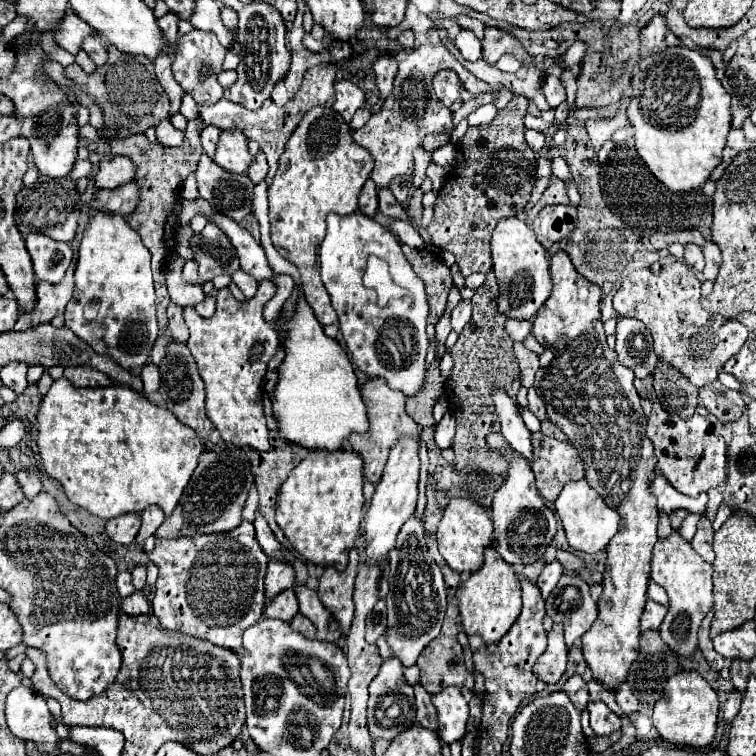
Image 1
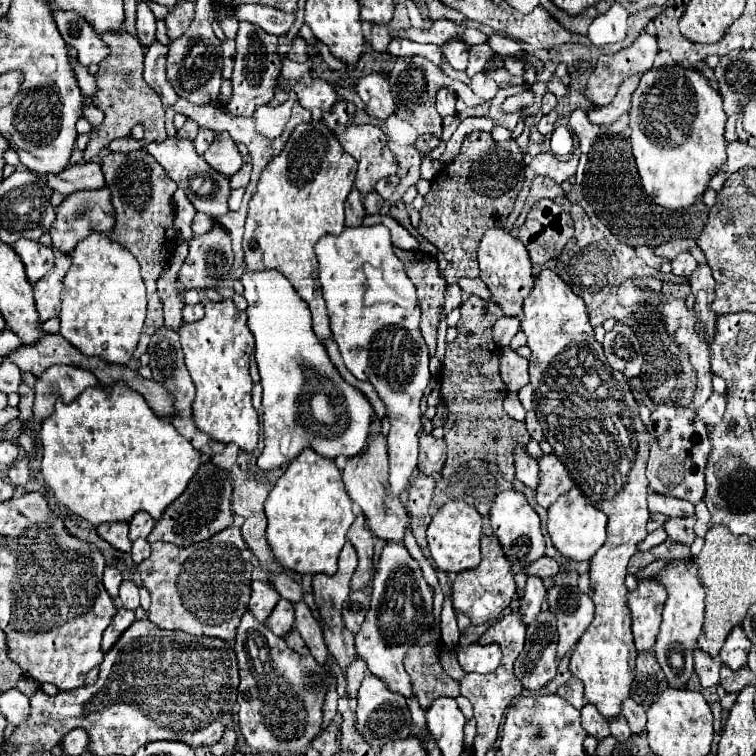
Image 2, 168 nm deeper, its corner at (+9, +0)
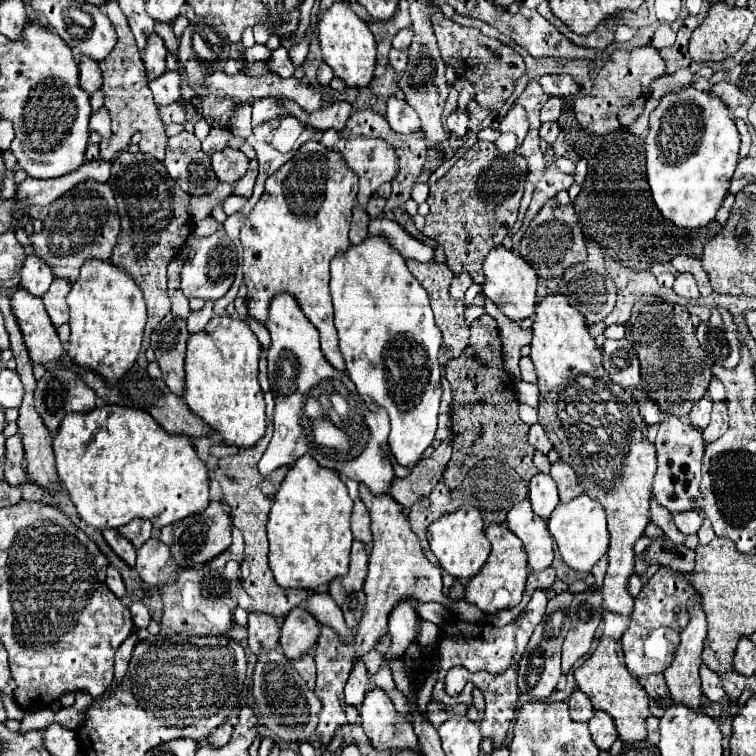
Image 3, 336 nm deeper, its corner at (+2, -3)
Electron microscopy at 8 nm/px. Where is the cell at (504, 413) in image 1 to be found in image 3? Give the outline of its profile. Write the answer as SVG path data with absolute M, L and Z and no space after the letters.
M536 474L528 484L528 500L532 504L532 510L548 520L552 510L558 506L558 492L556 484L550 474Z

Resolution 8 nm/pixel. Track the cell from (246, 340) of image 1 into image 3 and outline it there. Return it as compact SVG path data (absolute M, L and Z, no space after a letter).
M214 316L198 334L190 334L186 348L184 400L196 416L222 434L230 446L254 446L266 432L264 398L258 384L260 342L246 322Z

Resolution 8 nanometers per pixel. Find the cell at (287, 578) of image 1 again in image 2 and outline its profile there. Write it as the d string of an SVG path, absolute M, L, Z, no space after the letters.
M253 581L251 583L251 601L249 601L249 611L255 615L257 621L265 623L269 613L279 601L279 593L275 587L267 581Z

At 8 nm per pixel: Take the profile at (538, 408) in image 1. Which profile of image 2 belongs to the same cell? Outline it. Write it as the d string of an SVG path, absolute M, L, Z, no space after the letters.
M527 411L525 425L527 425L527 429L529 429L529 435L531 435L533 439L537 439L537 441L541 441L541 439L543 439L541 425L539 425L539 421L537 421L537 417L535 417L535 413L533 413L533 411Z

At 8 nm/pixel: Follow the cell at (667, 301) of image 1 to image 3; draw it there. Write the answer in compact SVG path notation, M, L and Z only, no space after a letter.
M702 398L700 402L696 402L696 404L694 404L692 412L688 414L688 422L690 422L690 424L694 424L694 428L704 430L704 428L706 428L706 424L710 422L710 412L712 412L712 402L710 402L710 400L706 400L706 398Z

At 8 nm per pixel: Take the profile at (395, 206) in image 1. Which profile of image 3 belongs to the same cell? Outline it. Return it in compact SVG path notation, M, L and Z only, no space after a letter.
M372 196L370 202L368 202L368 208L366 208L368 216L370 216L370 218L378 218L378 216L382 214L382 210L384 210L384 204L386 204L384 198L380 198L380 196Z

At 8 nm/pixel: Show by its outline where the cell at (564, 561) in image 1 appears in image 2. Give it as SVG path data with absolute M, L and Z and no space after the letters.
M543 555L541 559L537 559L535 563L531 563L529 567L525 567L525 571L529 575L539 575L539 577L555 577L559 573L559 563L553 557Z

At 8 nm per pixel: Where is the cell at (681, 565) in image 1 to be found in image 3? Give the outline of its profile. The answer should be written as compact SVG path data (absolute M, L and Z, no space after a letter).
M690 600L690 622L682 630L680 648L672 666L664 672L666 684L670 688L672 702L684 704L688 708L700 708L700 654L706 640L706 616L702 612L700 600Z

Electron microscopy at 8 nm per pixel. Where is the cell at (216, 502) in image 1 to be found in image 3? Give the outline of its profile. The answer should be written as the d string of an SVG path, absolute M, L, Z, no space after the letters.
M210 502L210 506L202 514L188 516L180 522L174 522L162 528L160 540L170 548L178 568L198 568L198 564L206 564L214 560L214 556L228 550L232 542L232 520L230 520L230 514L222 510L220 502Z

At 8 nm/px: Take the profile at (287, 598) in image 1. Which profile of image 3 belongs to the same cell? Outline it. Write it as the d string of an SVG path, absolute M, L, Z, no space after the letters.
M290 610L280 628L280 648L284 650L286 658L296 660L298 656L312 654L318 640L318 628L318 620L308 610Z

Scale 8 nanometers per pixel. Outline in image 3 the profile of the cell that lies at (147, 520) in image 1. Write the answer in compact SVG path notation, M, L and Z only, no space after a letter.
M132 520L130 524L118 528L118 532L130 540L136 548L140 548L148 538L150 538L150 532L152 532L152 524L146 522L146 520Z

